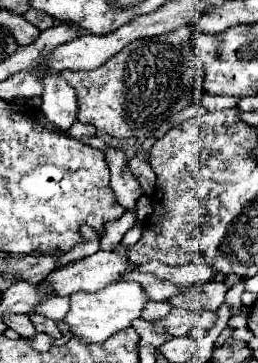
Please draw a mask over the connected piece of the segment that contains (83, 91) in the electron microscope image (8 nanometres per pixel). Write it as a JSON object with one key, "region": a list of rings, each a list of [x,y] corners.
{"region":[[[183,26],[169,34],[135,40],[97,70],[63,70],[61,76],[67,80],[69,86],[75,88],[77,94],[77,120],[83,124],[91,124],[99,132],[105,132],[115,138],[139,138],[149,136],[151,130],[157,130],[175,112],[181,112],[183,108],[199,102],[201,96],[197,96],[195,88],[199,86],[203,70],[191,48],[191,32],[191,26]]]}

